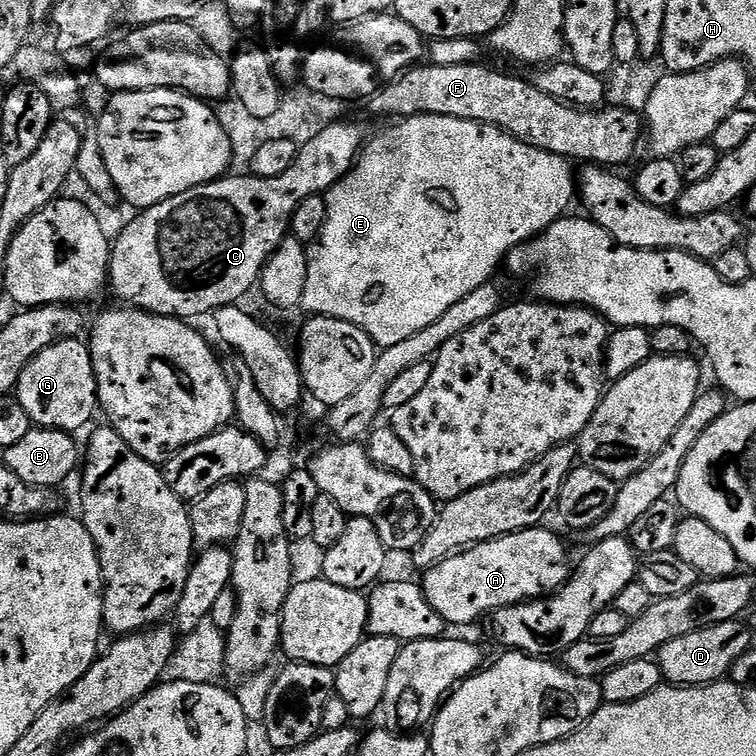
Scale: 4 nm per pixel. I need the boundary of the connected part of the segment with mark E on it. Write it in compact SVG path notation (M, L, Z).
M409 116L393 124L396 124L393 128L386 129L381 136L376 136L373 140L371 137L365 143L356 165L324 196L326 226L308 258L306 294L302 305L305 313L342 318L342 322L358 326L381 349L395 346L405 338L410 338L410 334L418 334L418 330L430 326L430 322L438 322L438 318L442 318L442 314L446 314L446 310L450 310L454 302L462 302L466 294L478 290L478 286L488 284L496 272L496 267L499 264L501 267L507 261L508 253L531 240L533 236L541 235L544 229L561 219L571 209L568 207L572 204L572 196L574 200L578 192L578 180L574 172L572 176L573 165L563 156L538 150L534 146L526 146L526 142L495 128L492 124L476 124L472 120L449 116Z

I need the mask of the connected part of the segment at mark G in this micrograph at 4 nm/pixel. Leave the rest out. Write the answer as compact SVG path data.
M80 338L59 340L39 352L22 370L14 395L22 402L22 410L30 414L35 427L79 433L79 428L86 427L98 412L92 352L87 343Z

